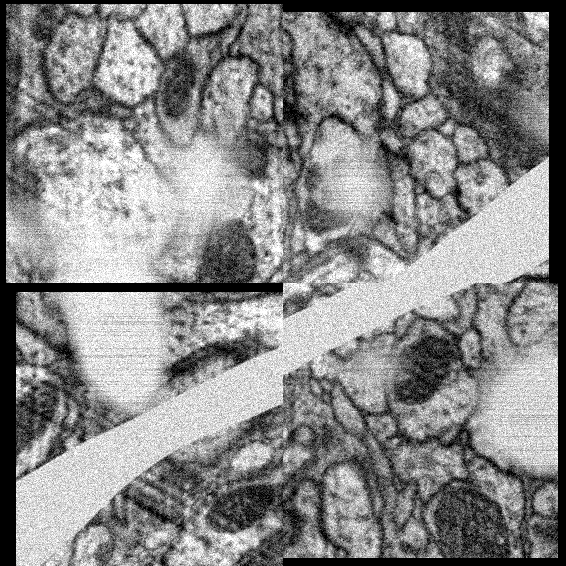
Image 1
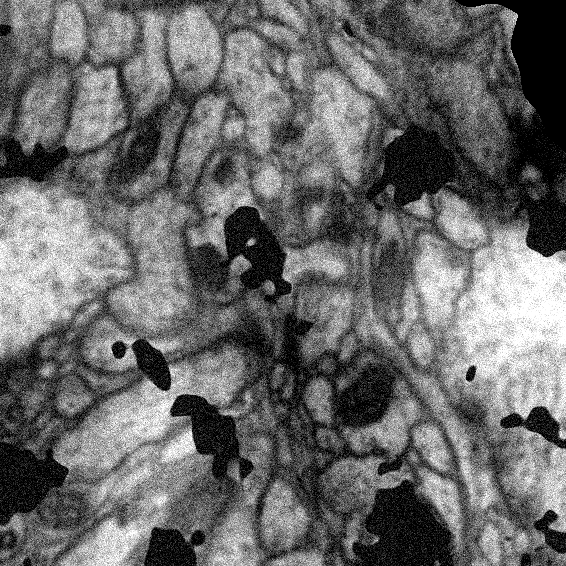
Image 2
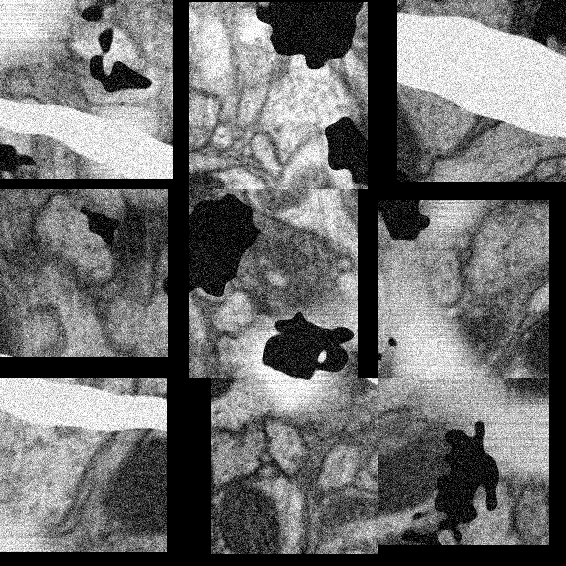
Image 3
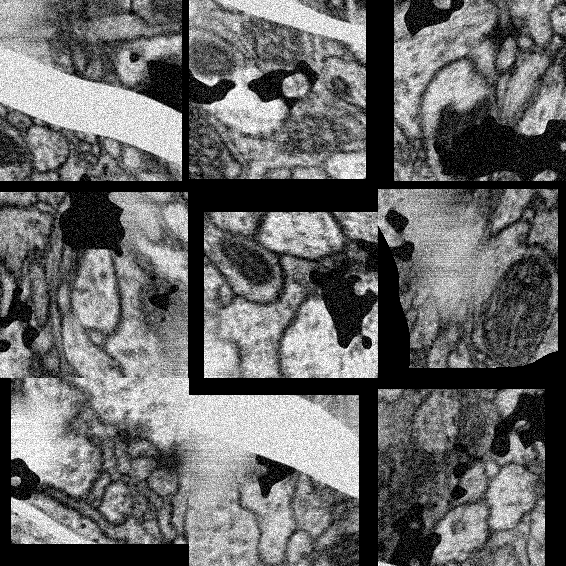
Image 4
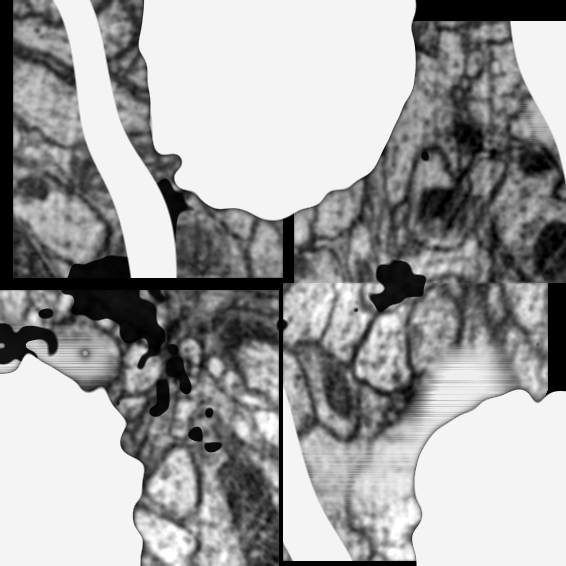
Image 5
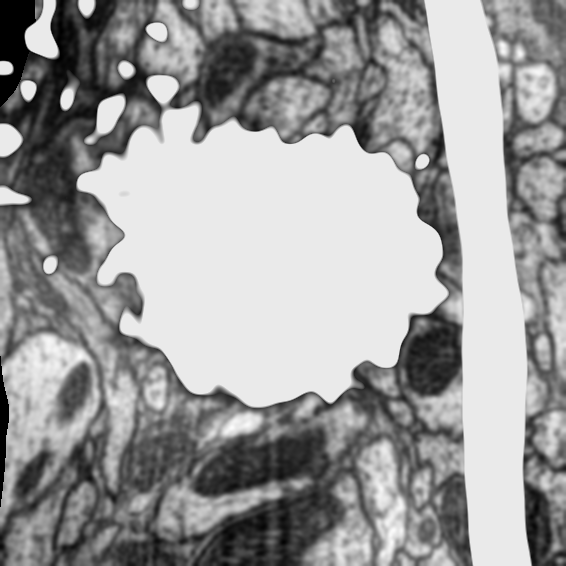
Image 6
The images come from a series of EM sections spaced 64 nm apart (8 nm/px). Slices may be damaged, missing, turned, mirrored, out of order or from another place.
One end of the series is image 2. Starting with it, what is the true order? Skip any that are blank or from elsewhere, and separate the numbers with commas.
2, 5, 4, 1, 6, 3

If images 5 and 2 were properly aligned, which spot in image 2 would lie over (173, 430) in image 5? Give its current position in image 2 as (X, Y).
(291, 456)

